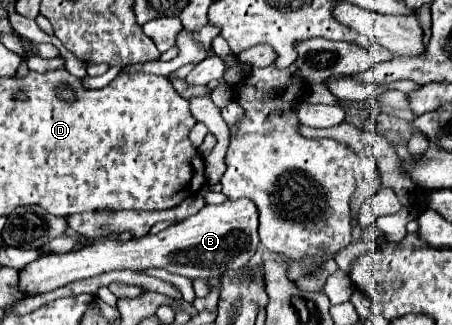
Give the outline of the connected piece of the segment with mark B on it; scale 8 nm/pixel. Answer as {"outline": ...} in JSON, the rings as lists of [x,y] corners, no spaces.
{"outline":[[[226,200],[218,206],[204,206],[198,214],[176,222],[158,234],[146,234],[132,240],[106,240],[80,246],[66,254],[40,256],[26,264],[18,274],[18,288],[24,294],[52,292],[74,280],[90,278],[110,270],[146,272],[150,268],[164,268],[170,274],[180,274],[190,280],[220,278],[228,270],[238,270],[248,264],[258,246],[258,210],[250,200]]]}

